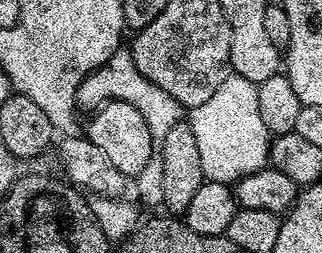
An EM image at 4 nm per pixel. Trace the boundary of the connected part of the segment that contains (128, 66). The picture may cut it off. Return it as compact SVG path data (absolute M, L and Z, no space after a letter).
M125 48L117 49L98 70L91 71L77 89L77 106L80 109L96 112L108 102L126 102L131 104L131 108L139 108L143 120L147 120L149 126L164 128L183 120L181 103L163 92L163 88L156 86L143 72L139 72L132 53Z

